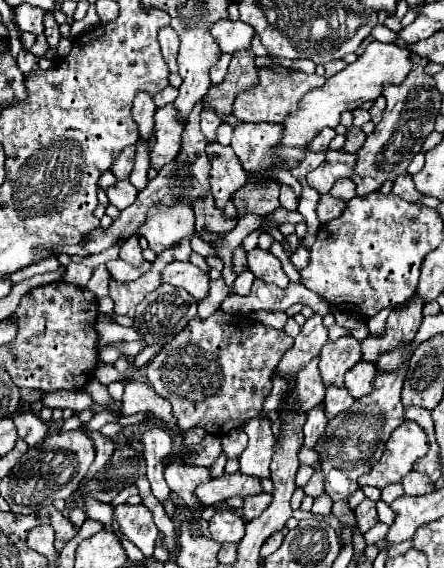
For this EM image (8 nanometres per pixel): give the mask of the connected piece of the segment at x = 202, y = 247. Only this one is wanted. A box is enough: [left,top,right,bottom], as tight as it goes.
[191,233,215,258]

